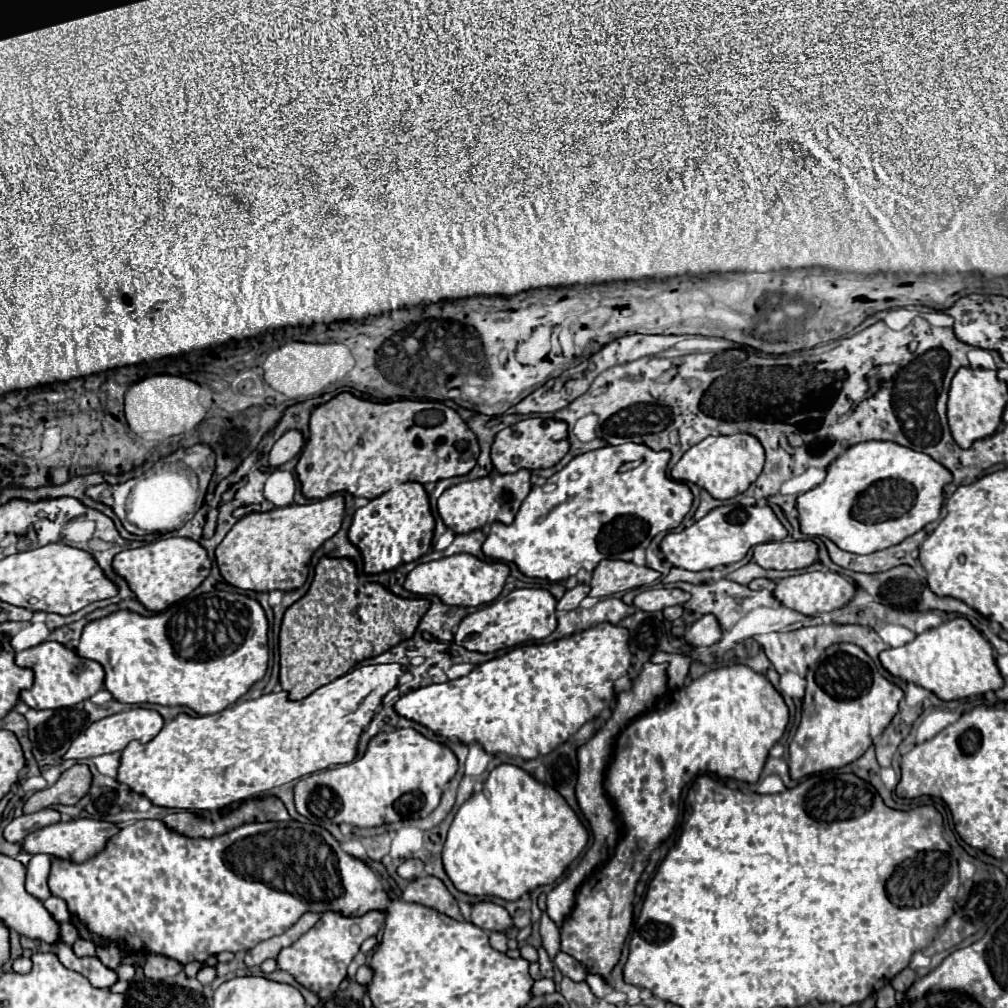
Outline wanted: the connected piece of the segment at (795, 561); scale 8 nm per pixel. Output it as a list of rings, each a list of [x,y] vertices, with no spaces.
[[[769,541],[753,549],[753,561],[763,569],[805,569],[817,559],[813,541]]]

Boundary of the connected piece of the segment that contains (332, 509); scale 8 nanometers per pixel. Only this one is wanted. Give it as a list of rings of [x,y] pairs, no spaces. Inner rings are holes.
[[[335,493],[315,503],[291,503],[287,507],[275,507],[265,513],[249,513],[241,517],[215,549],[223,579],[249,591],[299,589],[307,581],[313,553],[339,531],[343,511],[343,495]]]

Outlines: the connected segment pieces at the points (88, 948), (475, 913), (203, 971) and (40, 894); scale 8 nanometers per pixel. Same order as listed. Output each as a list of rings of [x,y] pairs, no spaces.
[[[79,939],[79,941],[73,945],[73,949],[75,949],[75,953],[77,953],[79,957],[85,957],[85,955],[95,955],[95,949],[97,949],[97,945],[95,945],[93,941]]]
[[[479,901],[471,905],[471,923],[483,931],[503,931],[511,927],[511,917],[501,905]]]
[[[203,963],[195,979],[197,979],[199,983],[203,983],[203,985],[211,985],[211,983],[215,981],[215,977],[217,977],[217,969],[211,967],[211,965],[205,965],[205,963]]]
[[[33,855],[29,865],[27,865],[27,891],[31,895],[35,895],[37,899],[45,901],[51,891],[47,887],[47,877],[49,877],[49,869],[51,869],[51,855]]]

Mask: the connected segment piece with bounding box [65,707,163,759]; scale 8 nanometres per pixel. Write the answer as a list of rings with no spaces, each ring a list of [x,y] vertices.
[[[133,707],[115,715],[109,715],[105,719],[99,719],[95,723],[89,725],[87,731],[83,731],[69,747],[69,751],[65,753],[65,759],[85,759],[85,757],[97,757],[103,753],[115,753],[115,751],[123,751],[127,747],[129,741],[137,739],[141,743],[149,743],[163,727],[163,717],[153,711],[153,709],[145,709],[145,707]]]

